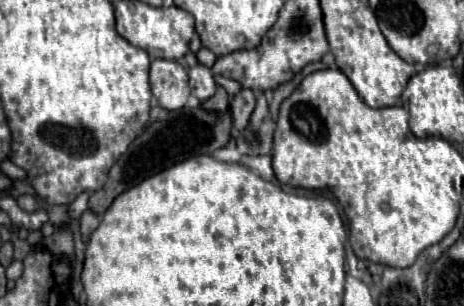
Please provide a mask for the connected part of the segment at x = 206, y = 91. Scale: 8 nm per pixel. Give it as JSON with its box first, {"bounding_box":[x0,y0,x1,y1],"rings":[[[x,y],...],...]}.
{"bounding_box":[189,64,217,102],"rings":[[[197,64],[189,68],[189,86],[191,86],[191,94],[203,102],[215,94],[217,84],[213,80],[213,72],[207,66]]]}

